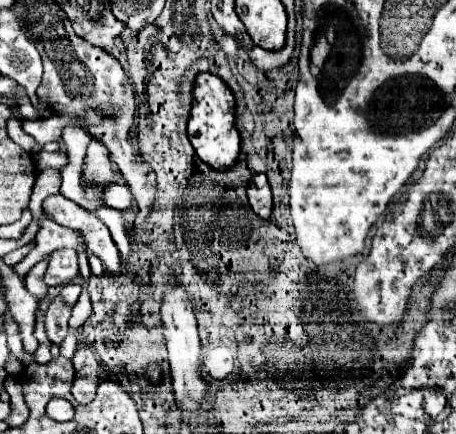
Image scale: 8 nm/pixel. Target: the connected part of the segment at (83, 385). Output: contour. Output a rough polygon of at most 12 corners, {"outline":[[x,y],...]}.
{"outline":[[81,379],[73,383],[73,397],[79,403],[89,403],[101,383],[97,379]]}

